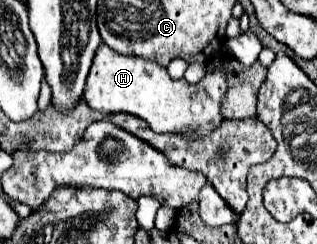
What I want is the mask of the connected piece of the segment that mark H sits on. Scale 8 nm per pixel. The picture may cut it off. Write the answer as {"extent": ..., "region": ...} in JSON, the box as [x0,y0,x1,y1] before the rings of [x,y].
{"extent":[83,45,227,139],"region":[[[99,45],[83,97],[85,103],[99,113],[129,113],[147,121],[155,133],[175,133],[185,139],[195,139],[211,135],[211,131],[223,121],[221,101],[225,93],[227,77],[223,57],[213,59],[207,65],[207,73],[197,85],[189,85],[185,79],[171,79],[167,69],[153,61],[119,55],[111,47]]]}

